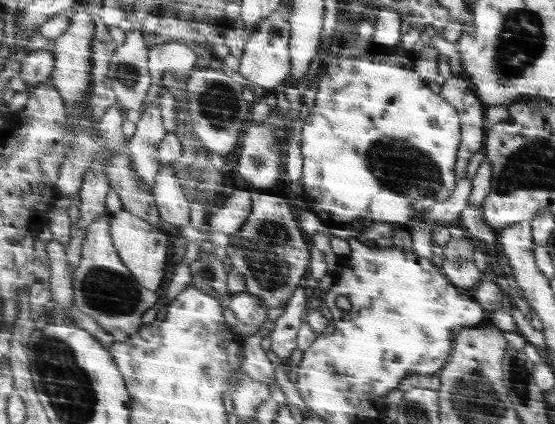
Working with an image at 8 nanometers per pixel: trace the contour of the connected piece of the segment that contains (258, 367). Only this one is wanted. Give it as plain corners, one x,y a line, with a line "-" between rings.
259,331
243,340
243,343
246,344
246,349
244,350
244,360
239,370
240,374
245,374
247,377
269,386
275,384
276,379
273,364
271,364
267,354
260,346
261,340
262,337

